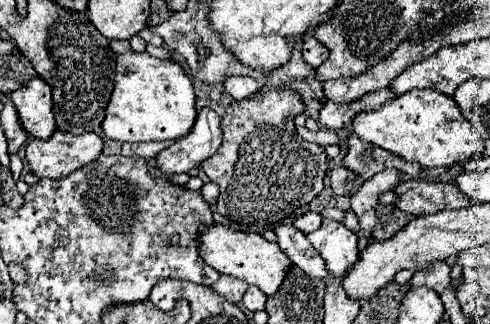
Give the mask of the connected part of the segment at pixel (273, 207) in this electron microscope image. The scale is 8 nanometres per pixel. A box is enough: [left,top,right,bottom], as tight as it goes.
[202,90,328,226]

